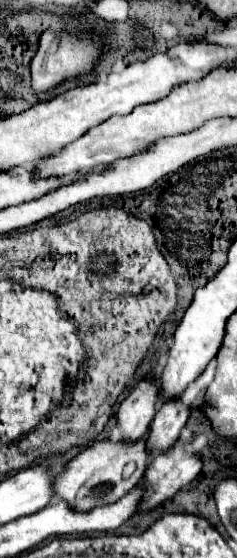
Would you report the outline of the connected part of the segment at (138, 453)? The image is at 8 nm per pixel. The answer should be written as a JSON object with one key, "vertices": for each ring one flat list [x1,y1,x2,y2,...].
{"vertices":[[146,438,134,444,130,442,114,444,108,440,108,442,96,442,90,448,82,450,54,478,56,498,70,504,70,508,76,512,88,512,100,504,112,504,112,500,120,500,120,496,126,496,144,476,150,458,150,454,144,448,144,440]]}

